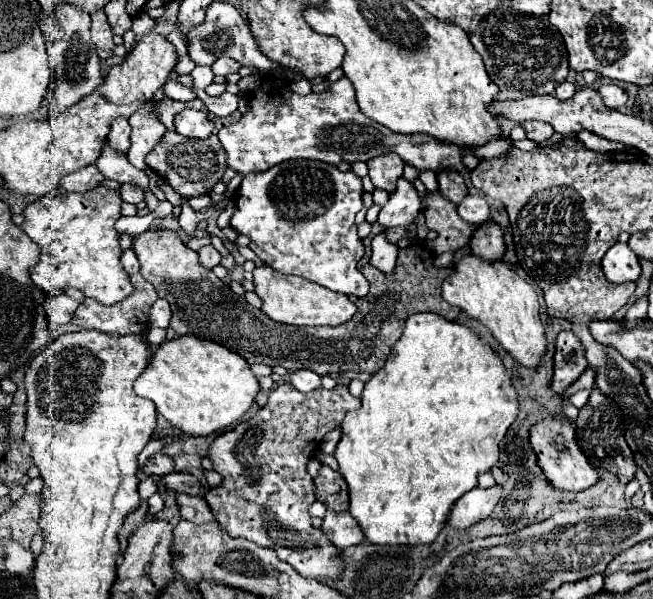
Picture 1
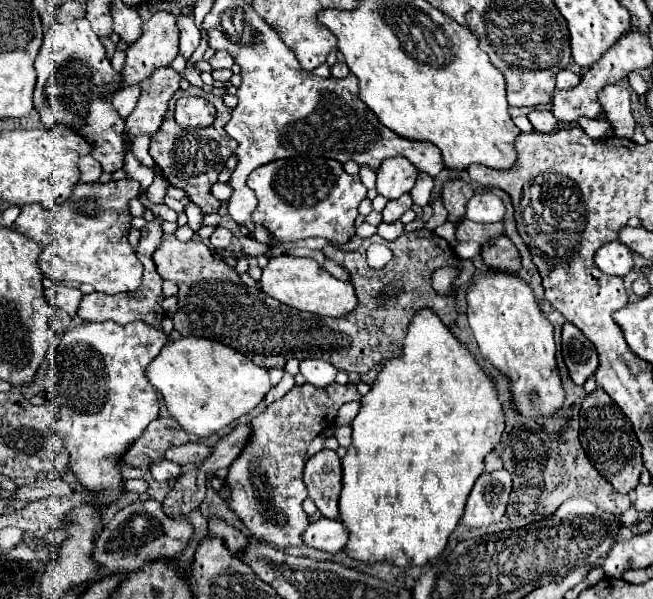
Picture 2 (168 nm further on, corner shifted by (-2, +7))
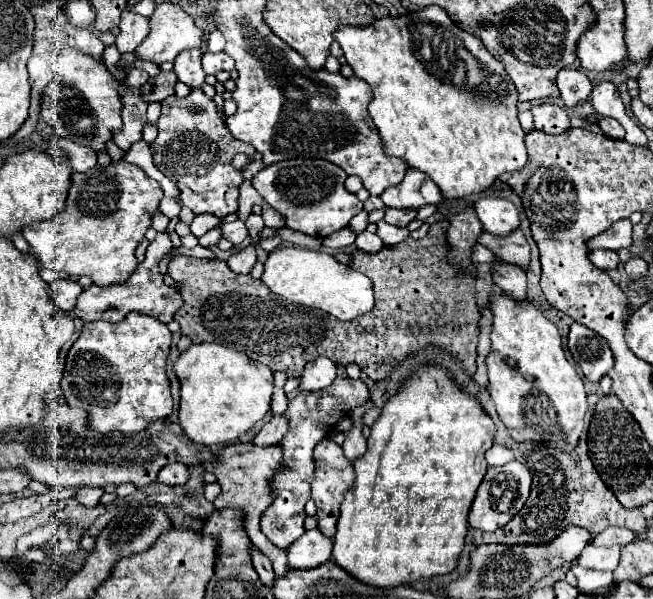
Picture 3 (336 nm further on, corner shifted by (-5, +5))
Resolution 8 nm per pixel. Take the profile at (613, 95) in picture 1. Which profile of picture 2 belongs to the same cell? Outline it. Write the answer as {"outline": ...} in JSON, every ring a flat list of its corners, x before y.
{"outline":[[612,84,604,86,598,92,598,104,602,106,604,118,612,124,614,134,620,138,632,138,636,122,630,112,630,102,628,102,628,90,624,86]]}

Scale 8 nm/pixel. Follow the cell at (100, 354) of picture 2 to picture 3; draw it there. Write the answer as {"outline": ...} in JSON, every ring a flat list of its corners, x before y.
{"outline":[[137,312,127,314,125,320,117,324,103,320,85,324,79,340,71,346,67,354,65,372,61,378,61,388,67,404,73,408,87,410,87,426,91,426,91,430,99,430,99,434,111,434,111,432,129,434,147,430,149,424,167,418,173,410,169,380,165,374,169,346,171,346,171,332,167,324]]}

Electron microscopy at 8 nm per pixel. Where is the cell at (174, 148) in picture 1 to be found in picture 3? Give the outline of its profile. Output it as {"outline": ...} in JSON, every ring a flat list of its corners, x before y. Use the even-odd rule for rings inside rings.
{"outline":[[191,90,187,98,167,98,167,102,161,104,161,118,157,128,159,136,151,144,153,164,177,184,183,206,191,208,195,214,207,212,217,218,233,214,237,210,239,184,243,182,243,176,241,170,231,166,231,158,239,152,251,156,255,148,235,140,229,134,213,98,205,96,203,90],[195,106,201,108,201,114,191,114]]}

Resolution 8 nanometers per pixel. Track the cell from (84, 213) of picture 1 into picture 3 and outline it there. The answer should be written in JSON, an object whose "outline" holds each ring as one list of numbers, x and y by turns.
{"outline":[[125,160,107,168,95,166,85,174,73,174,63,212,57,212,49,220,23,226,21,234,29,242,31,254,49,270,69,276,89,276,93,284,103,288,123,284,139,264,135,246,151,226,151,216,161,196,159,182]]}

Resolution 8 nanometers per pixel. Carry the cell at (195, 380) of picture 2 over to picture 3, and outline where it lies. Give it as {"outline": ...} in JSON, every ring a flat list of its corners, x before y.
{"outline":[[191,344,179,354,173,372,181,384,179,424,197,444,229,444,263,420,269,410,273,372,269,366,253,362,237,350,219,344]]}

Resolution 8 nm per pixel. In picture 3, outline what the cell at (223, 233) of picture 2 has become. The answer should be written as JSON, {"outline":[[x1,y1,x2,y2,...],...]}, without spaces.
{"outline":[[241,220,221,224,221,232,223,232,223,238,233,242,233,244,241,244,247,238,247,228,245,228,245,224]]}

